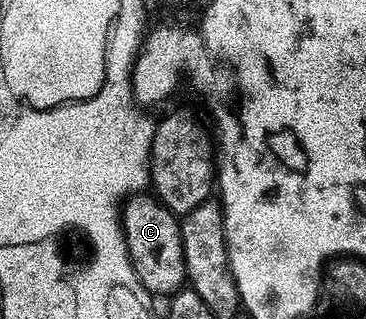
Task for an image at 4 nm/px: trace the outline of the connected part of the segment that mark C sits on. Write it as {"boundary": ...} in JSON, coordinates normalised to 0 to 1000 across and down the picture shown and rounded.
{"boundary":[[[369,608],[342,630],[328,665],[333,730],[344,740],[361,834],[399,912],[423,931],[464,934],[511,887],[497,708],[489,680],[429,611],[399,611]]]}

